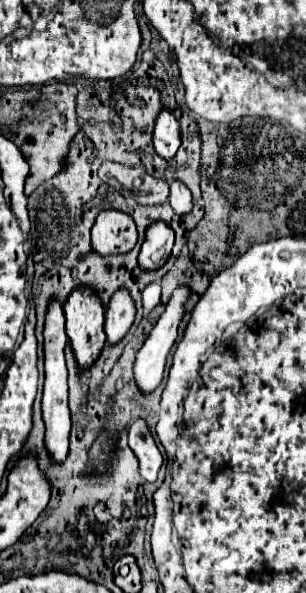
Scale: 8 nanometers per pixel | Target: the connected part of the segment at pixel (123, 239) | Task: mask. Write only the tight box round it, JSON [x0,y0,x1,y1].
[92,210,138,254]

